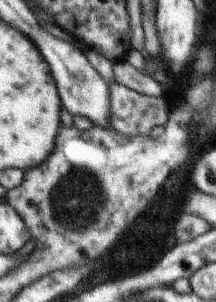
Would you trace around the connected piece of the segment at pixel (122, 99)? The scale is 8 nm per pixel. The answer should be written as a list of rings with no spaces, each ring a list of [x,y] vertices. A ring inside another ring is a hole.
[[[111,83],[109,125],[123,135],[148,135],[153,127],[165,126],[170,115],[165,96],[151,97],[131,91],[125,85]]]

